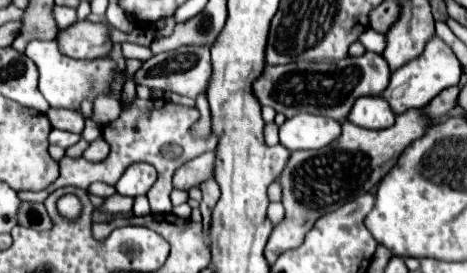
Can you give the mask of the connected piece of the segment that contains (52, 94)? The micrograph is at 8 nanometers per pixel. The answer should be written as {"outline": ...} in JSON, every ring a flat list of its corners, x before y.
{"outline":[[34,39,34,41,30,41,26,47,26,57,30,57,38,67,38,73,40,73,38,89,50,107,80,109,84,99,94,101,98,95,110,95,112,83,118,79,118,75,122,81,130,79,126,75,126,71,120,71,110,57,96,59,96,61,76,61,76,59,62,55,58,49,58,39,52,39,52,41]]}

